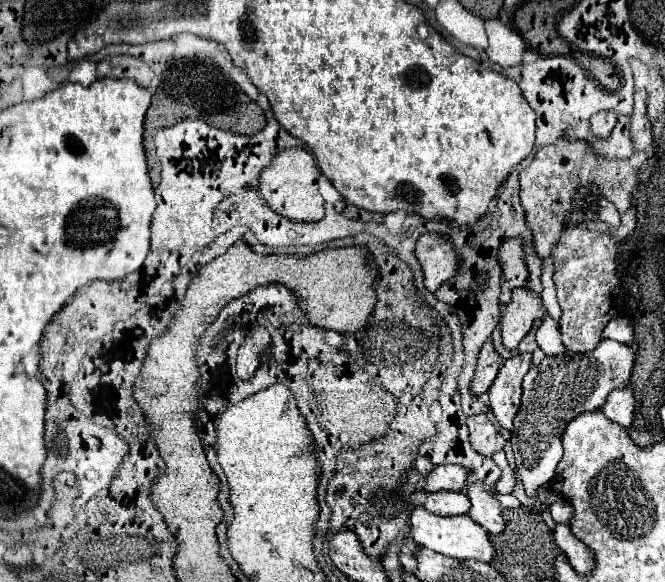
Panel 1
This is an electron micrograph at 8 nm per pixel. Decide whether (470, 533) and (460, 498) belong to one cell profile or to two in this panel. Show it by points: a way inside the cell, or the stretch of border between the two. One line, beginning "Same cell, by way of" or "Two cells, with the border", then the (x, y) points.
Two cells, with the border (421, 504), (428, 511), (431, 511), (436, 515), (453, 517), (458, 515), (469, 514)

